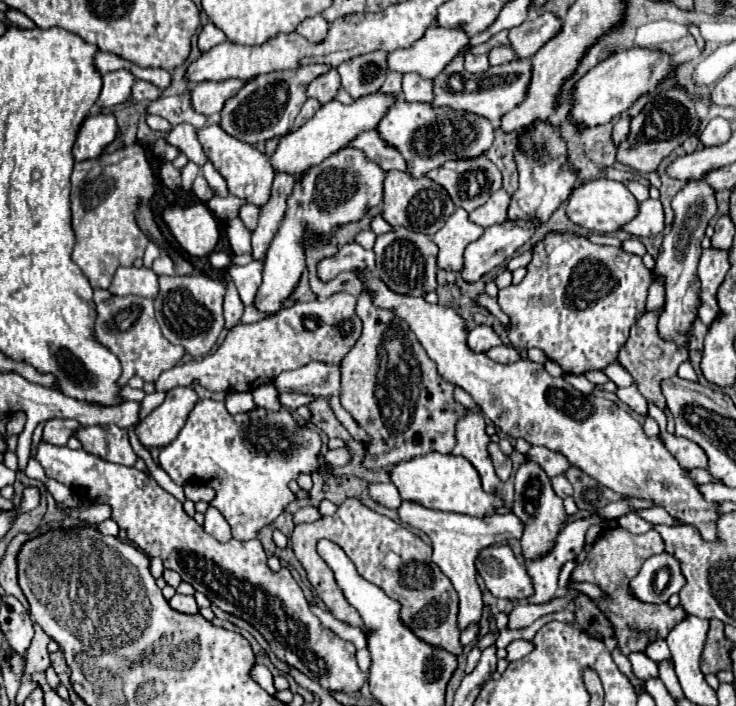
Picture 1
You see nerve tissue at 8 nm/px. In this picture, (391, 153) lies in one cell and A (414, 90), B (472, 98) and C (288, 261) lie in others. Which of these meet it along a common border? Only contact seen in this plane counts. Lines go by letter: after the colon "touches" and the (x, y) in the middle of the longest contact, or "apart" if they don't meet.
A: apart
B: apart
C: touches (368, 157)

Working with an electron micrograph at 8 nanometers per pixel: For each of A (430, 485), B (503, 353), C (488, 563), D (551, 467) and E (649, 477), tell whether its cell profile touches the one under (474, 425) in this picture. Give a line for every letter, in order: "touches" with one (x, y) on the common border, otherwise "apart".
A: touches (477, 472)
B: apart
C: apart
D: apart
E: touches (483, 414)

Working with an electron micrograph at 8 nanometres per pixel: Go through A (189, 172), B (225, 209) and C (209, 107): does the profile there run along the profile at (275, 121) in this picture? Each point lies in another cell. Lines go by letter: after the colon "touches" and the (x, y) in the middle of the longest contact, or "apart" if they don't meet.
A: apart
B: apart
C: touches (231, 98)

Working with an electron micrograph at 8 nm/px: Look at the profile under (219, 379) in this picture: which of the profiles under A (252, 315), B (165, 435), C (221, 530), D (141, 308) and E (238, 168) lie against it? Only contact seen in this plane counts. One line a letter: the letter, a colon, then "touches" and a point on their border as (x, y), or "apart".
A: touches (255, 321)
B: touches (178, 385)
C: apart
D: touches (166, 371)
E: apart

